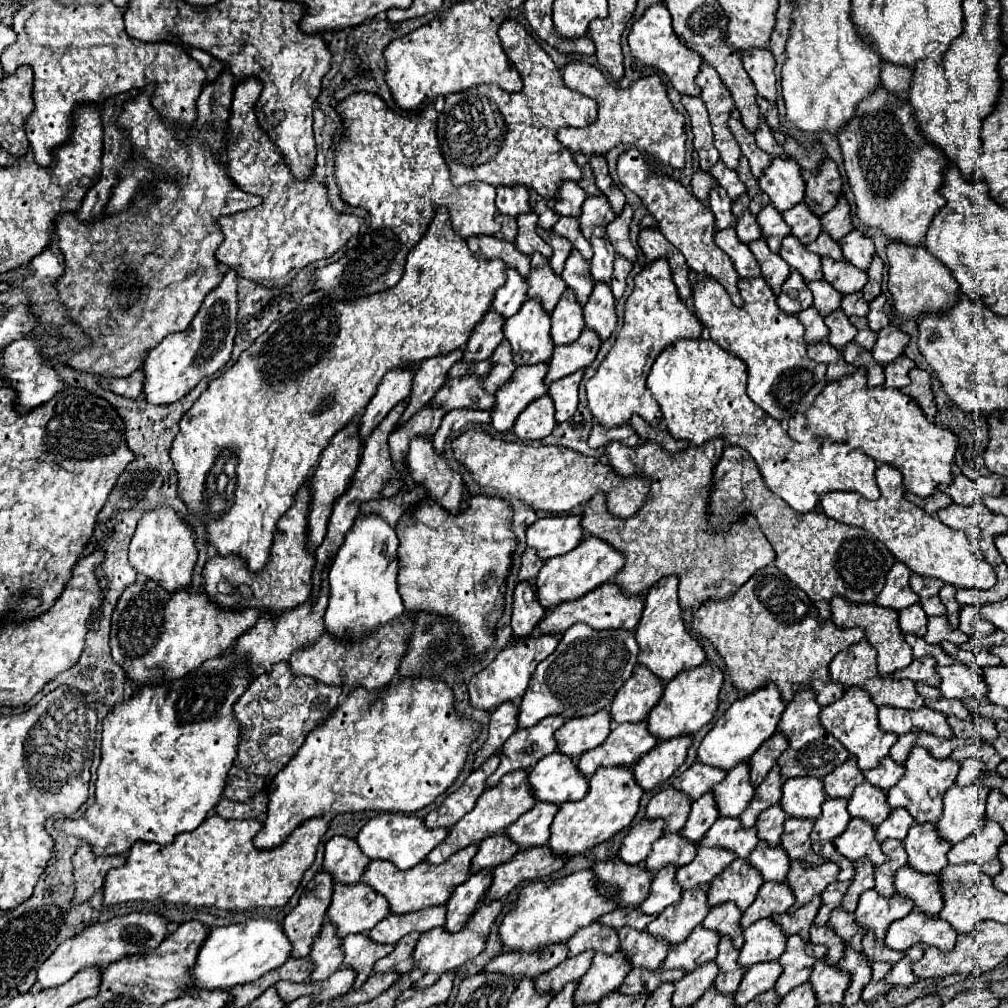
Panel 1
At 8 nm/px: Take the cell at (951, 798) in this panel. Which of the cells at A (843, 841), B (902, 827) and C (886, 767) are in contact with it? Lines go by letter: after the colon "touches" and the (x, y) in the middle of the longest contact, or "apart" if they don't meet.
A: apart
B: apart
C: apart

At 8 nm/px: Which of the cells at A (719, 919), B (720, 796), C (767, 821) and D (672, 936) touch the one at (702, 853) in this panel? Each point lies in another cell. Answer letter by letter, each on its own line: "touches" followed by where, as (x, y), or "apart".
A: apart
B: apart
C: apart
D: touches (695, 888)

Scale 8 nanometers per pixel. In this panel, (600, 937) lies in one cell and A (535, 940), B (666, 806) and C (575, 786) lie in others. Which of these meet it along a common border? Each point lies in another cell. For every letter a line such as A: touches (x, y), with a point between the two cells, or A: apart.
A: touches (580, 930)
B: apart
C: apart

